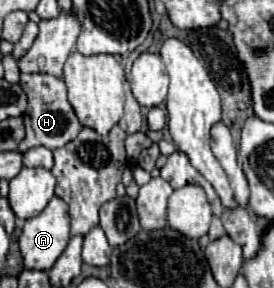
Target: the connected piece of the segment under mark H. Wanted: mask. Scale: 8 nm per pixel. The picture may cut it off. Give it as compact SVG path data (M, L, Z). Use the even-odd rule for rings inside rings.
M22 74L20 86L24 88L24 94L28 96L28 110L22 116L26 126L26 138L18 146L20 152L26 152L34 146L56 150L78 136L78 132L82 130L82 124L78 122L70 102L66 100L66 86L62 78L56 78L50 74Z

